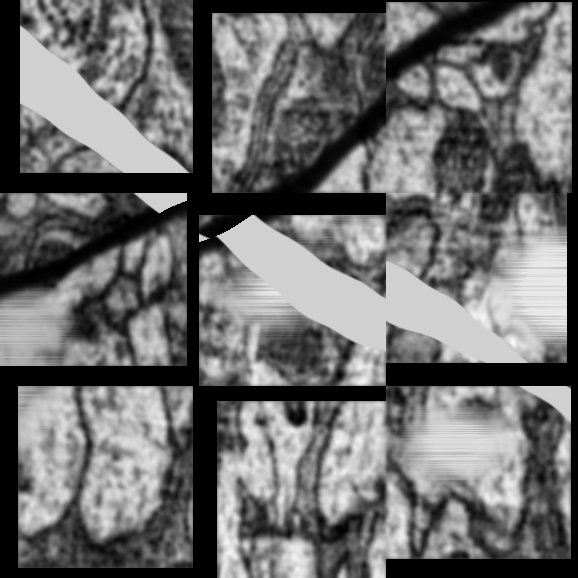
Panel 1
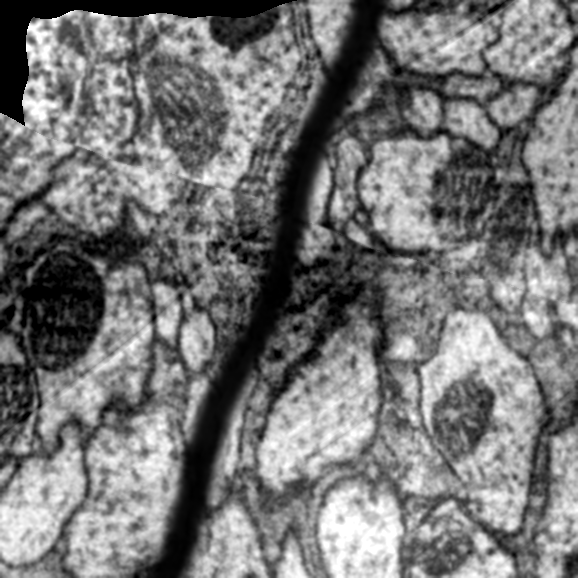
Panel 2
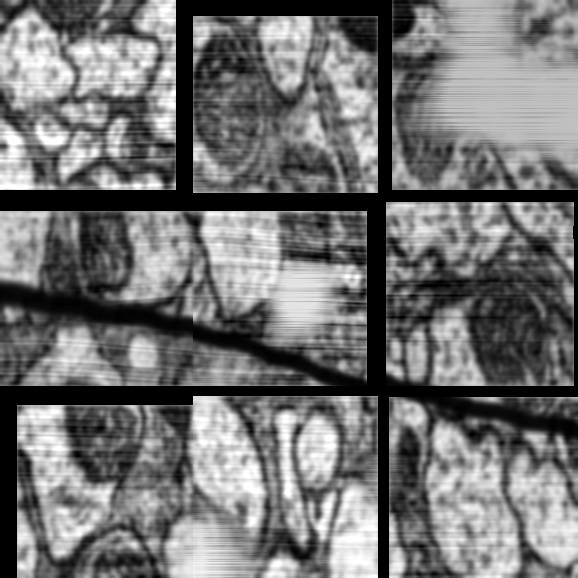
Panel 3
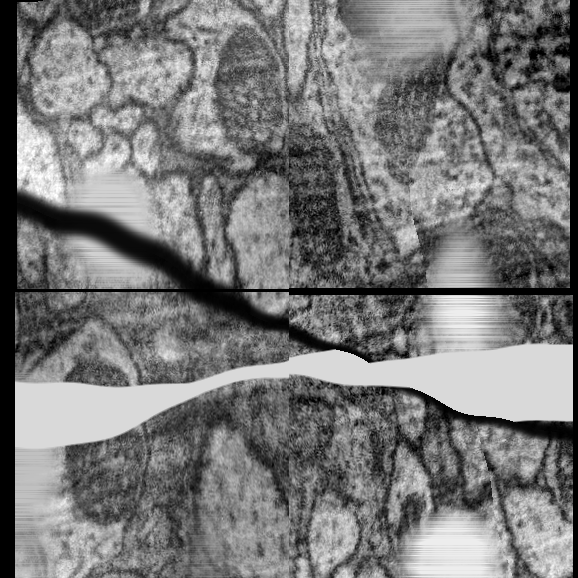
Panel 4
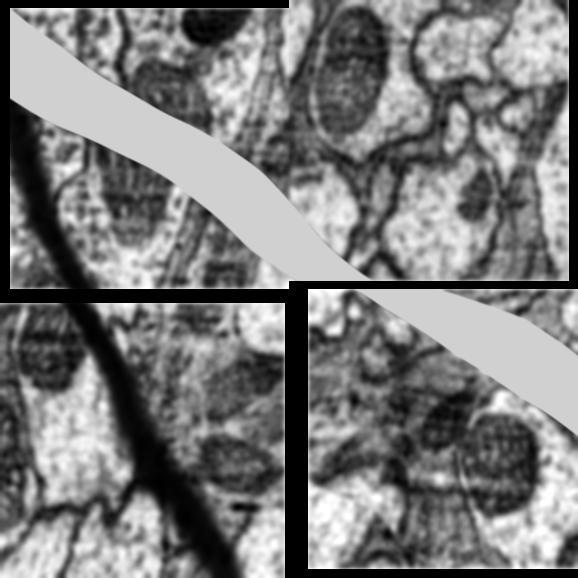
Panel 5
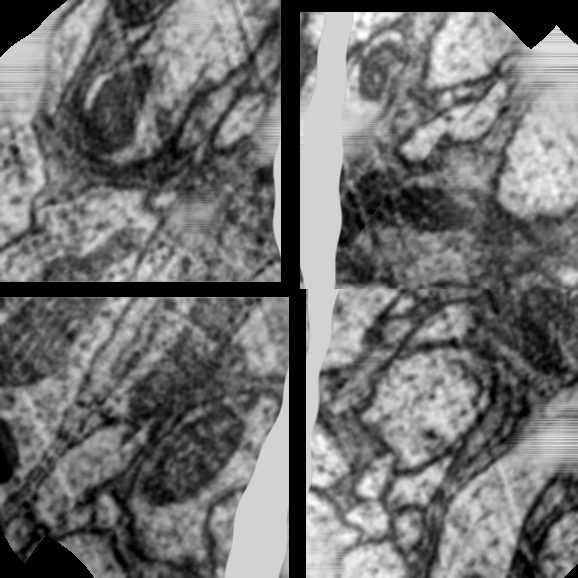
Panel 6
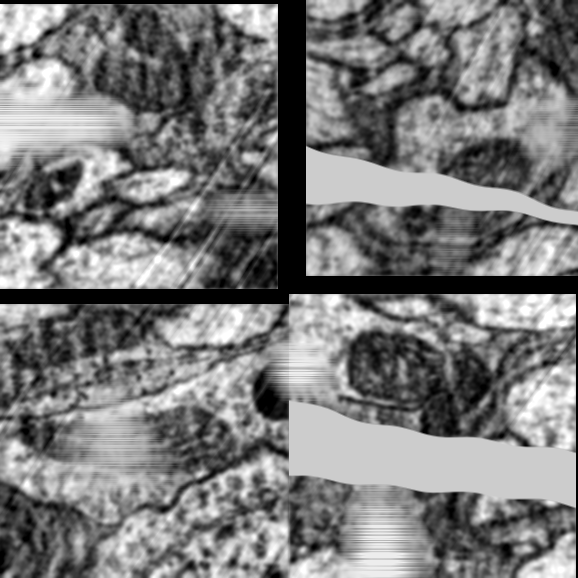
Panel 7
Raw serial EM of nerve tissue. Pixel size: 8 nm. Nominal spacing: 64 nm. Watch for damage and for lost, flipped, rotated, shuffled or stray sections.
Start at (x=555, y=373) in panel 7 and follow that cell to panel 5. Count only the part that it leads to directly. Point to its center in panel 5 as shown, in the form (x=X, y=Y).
(x=440, y=225)

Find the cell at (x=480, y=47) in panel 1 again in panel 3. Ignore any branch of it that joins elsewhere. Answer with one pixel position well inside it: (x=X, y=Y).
(x=94, y=112)

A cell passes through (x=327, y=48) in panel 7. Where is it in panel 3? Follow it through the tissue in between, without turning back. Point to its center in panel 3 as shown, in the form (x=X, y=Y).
(x=86, y=150)

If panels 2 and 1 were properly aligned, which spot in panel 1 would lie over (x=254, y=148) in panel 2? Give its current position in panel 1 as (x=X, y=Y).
(x=255, y=132)

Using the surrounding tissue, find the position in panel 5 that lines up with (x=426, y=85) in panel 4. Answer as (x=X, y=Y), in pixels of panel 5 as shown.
(x=110, y=158)

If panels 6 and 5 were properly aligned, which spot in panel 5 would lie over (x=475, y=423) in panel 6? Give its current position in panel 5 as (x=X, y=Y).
(x=498, y=250)

